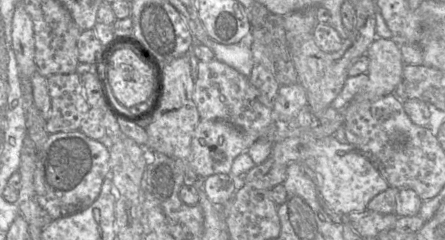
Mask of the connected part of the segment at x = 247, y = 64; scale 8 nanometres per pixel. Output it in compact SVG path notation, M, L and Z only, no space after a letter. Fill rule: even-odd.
M209 39L203 45L211 49L215 59L249 78L253 68L253 58L250 46L246 41L224 45Z

